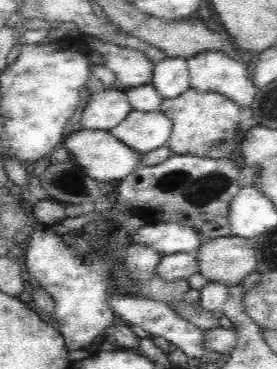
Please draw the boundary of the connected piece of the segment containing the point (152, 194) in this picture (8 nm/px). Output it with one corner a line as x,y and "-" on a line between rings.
172,152
162,163
145,166
138,164
131,174
118,181
117,201
131,208
131,215
142,218
146,224
154,223
180,223
194,228
202,239
232,236
230,222
228,222
228,209
234,195
240,191
238,182
240,168
230,159
210,159
196,157
196,155
178,155

